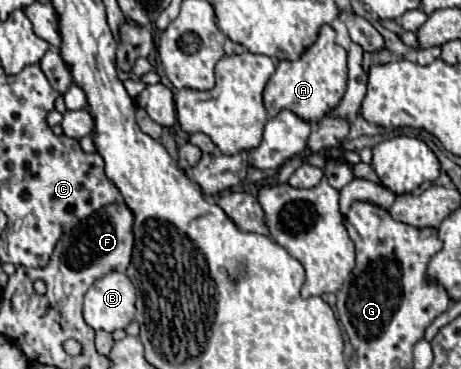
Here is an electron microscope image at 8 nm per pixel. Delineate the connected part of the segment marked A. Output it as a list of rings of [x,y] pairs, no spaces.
[[[324,24],[314,40],[298,60],[280,60],[276,72],[270,76],[264,88],[264,106],[270,116],[276,116],[280,110],[292,110],[304,120],[318,122],[320,118],[342,100],[342,92],[346,92],[348,80],[348,52],[336,44],[336,30],[330,24]]]

